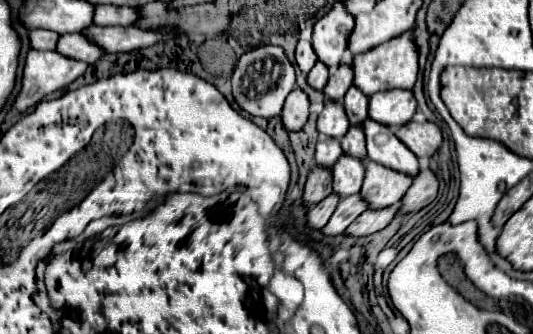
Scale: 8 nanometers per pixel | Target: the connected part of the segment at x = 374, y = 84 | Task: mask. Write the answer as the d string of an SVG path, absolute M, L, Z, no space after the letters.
M414 28L406 30L398 38L378 44L376 48L360 56L354 56L352 66L354 66L354 86L364 90L366 96L372 96L374 92L386 88L412 88L418 78L418 46L414 44Z

